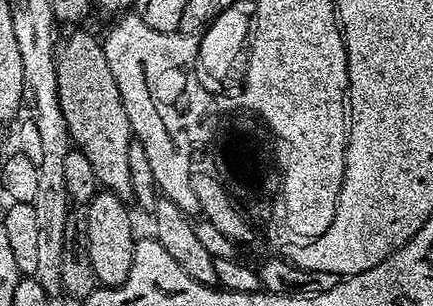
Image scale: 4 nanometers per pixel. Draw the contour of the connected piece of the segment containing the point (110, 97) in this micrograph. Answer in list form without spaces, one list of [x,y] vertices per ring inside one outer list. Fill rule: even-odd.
[[[74,29],[66,40],[56,47],[56,83],[60,97],[60,109],[64,109],[64,121],[70,130],[73,146],[88,157],[92,165],[92,173],[96,173],[99,184],[107,191],[113,191],[121,199],[129,200],[132,196],[132,176],[128,173],[128,149],[132,132],[128,113],[124,113],[124,105],[120,97],[120,89],[116,89],[116,77],[112,77],[112,69],[108,69],[108,61],[104,57],[101,42],[93,39],[86,31]]]

